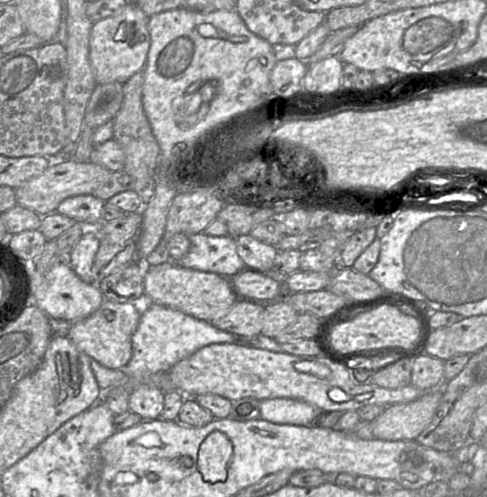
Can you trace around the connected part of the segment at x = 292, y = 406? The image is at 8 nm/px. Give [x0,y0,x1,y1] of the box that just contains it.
[260,398,318,426]

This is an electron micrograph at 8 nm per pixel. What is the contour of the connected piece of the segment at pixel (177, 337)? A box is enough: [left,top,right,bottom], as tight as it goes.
[124,298,281,383]

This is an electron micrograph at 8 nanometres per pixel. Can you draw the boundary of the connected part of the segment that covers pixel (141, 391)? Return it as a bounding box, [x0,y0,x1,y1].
[129,385,165,420]

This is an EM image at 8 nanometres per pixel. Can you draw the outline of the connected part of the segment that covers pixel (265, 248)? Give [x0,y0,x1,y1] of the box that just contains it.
[235,234,278,273]

